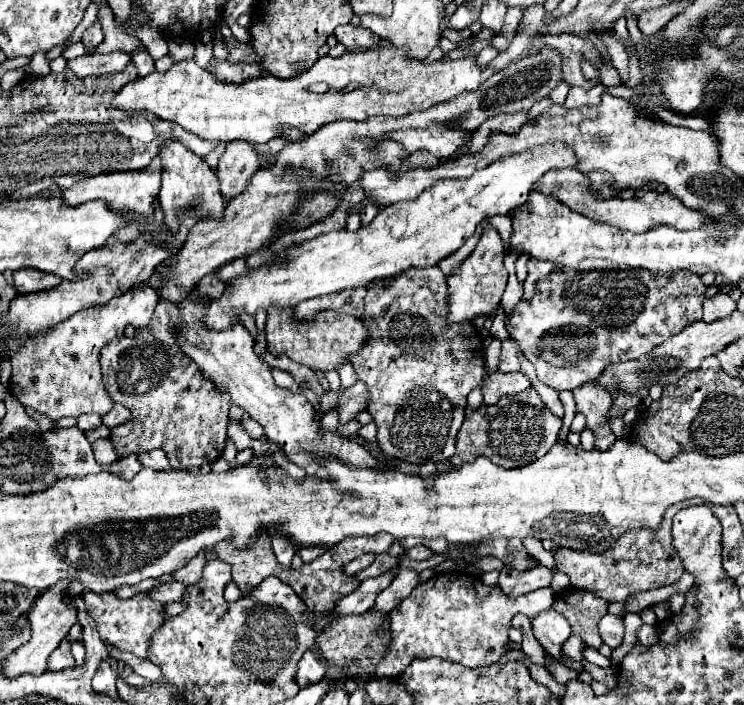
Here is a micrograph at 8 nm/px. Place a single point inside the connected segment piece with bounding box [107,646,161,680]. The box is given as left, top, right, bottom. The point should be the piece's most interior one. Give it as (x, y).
(148, 670)

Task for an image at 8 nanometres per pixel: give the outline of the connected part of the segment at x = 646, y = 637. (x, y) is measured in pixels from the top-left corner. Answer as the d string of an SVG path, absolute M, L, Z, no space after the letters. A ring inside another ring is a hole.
M643 624L643 626L637 630L637 638L639 638L639 642L641 642L641 644L651 646L651 644L655 642L655 628L653 628L653 626Z

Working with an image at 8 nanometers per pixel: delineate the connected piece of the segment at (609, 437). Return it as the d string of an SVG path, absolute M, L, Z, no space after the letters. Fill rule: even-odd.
M589 380L573 390L577 410L585 414L587 428L595 434L595 450L607 450L617 440L607 422L607 408L611 408L611 394L597 380Z

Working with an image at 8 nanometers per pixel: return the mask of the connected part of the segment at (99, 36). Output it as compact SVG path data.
M95 20L95 24L93 24L91 28L87 28L87 30L85 30L85 34L83 34L81 42L83 42L83 46L85 46L87 54L93 54L93 52L95 52L95 48L103 42L103 32L101 32L101 26L99 26L99 22L97 22L97 20Z

